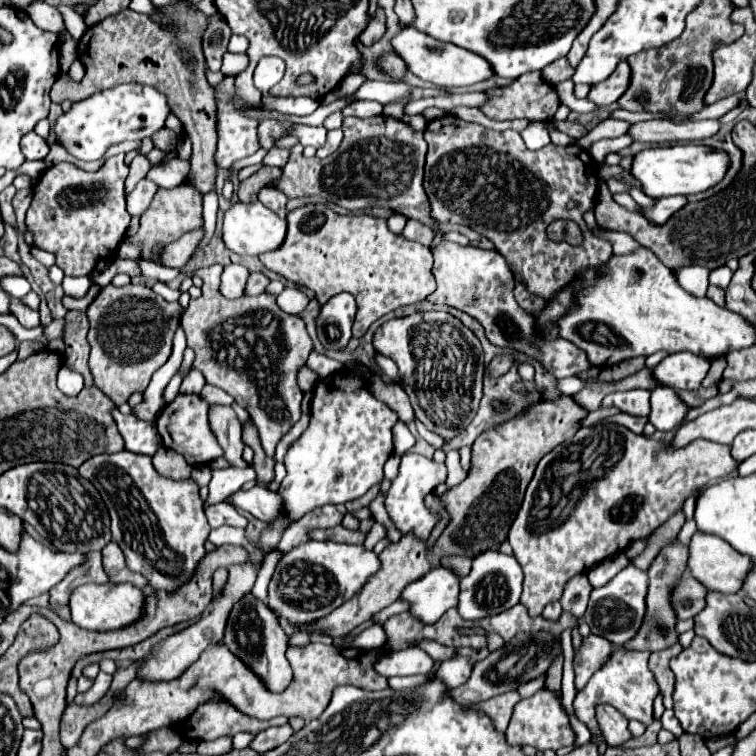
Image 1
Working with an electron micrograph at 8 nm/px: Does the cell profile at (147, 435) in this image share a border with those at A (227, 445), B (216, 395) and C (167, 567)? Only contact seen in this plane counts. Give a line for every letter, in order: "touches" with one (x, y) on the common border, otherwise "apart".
A: apart
B: apart
C: touches (137, 452)

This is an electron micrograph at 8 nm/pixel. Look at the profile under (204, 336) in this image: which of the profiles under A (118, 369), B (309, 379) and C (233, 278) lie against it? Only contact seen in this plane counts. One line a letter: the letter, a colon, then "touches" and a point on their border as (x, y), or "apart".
A: touches (180, 318)
B: touches (297, 379)
C: touches (222, 293)

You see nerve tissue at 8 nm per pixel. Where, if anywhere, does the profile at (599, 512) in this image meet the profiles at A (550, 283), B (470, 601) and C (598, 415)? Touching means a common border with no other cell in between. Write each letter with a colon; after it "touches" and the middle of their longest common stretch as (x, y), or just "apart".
A: apart
B: touches (522, 574)
C: touches (590, 426)

